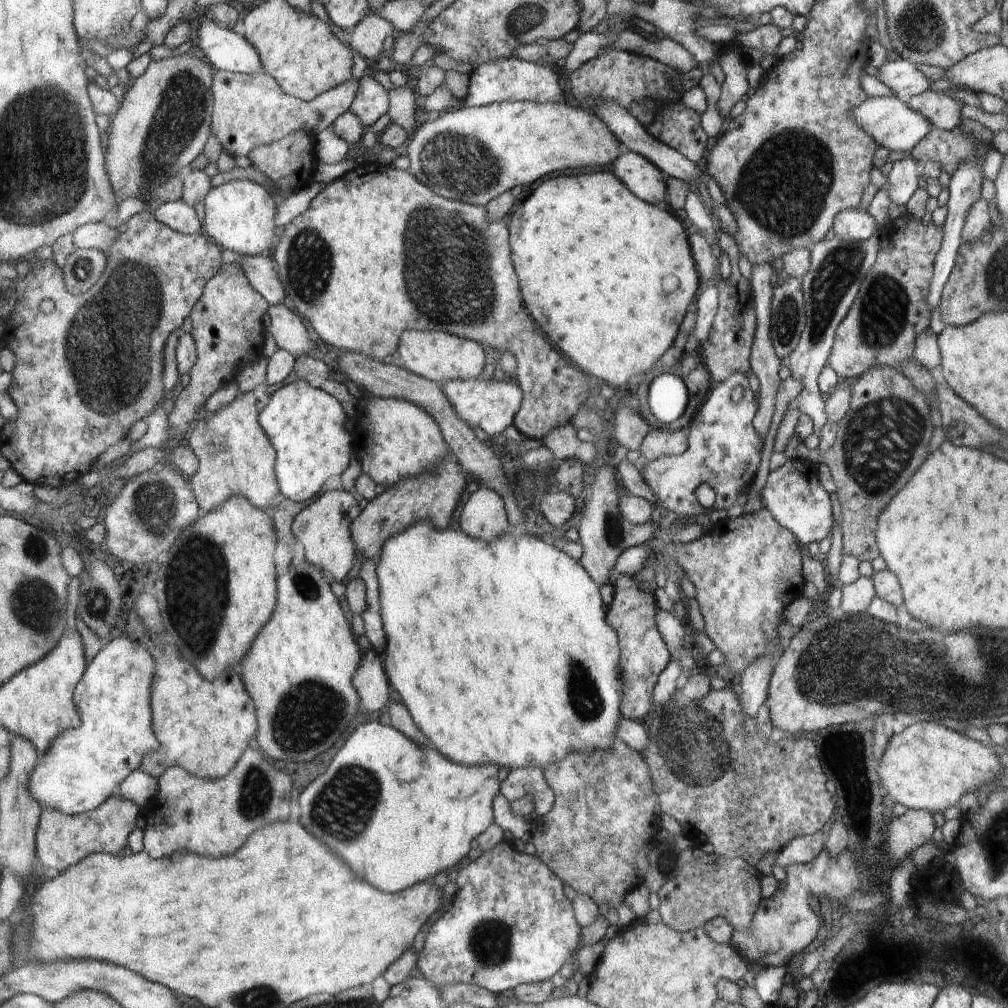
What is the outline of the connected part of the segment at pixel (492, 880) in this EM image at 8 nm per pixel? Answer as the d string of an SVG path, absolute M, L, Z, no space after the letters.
M505 841L470 861L458 870L458 890L448 910L436 915L428 926L424 949L416 958L416 966L424 979L440 988L465 983L501 996L502 992L524 983L541 983L552 978L580 946L580 922L574 920L576 914L572 912L560 878L540 857L518 852Z

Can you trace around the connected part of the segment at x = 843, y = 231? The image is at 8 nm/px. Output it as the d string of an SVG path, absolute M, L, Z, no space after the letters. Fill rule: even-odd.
M848 208L834 220L835 236L843 240L868 240L877 231L876 220L864 209Z

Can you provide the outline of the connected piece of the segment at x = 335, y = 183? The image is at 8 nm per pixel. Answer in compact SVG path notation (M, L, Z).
M363 163L326 184L306 212L283 226L284 234L269 256L288 304L310 322L324 348L331 346L383 361L399 348L398 340L404 330L442 330L476 340L493 355L512 352L517 362L515 378L525 390L525 400L514 427L524 438L541 440L550 430L572 421L582 398L592 390L592 382L548 344L540 325L522 306L523 297L510 262L505 219L490 222L486 208L446 200L422 186L412 173L399 170L393 164Z

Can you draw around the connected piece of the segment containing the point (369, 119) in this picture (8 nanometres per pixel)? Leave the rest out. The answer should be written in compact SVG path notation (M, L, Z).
M364 74L349 112L356 113L366 129L372 126L382 114L387 114L386 110L388 110L386 90L372 76Z

